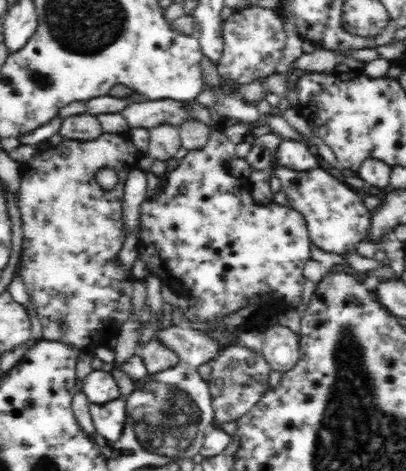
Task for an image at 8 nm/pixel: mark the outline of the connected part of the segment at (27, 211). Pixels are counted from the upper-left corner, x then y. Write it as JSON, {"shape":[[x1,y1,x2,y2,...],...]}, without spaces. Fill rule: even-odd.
{"shape":[[103,131,96,139,86,141,64,137,58,145,36,153,28,163,23,163,20,203,17,204,23,221,22,276,42,324,42,339,91,349,116,336,120,324,126,319,134,278,131,270,116,262,115,257,124,241,120,221,123,187,128,173,138,167,138,153,140,151,127,134],[102,169,116,173,118,183,113,189,104,189,96,181,96,175]]}

